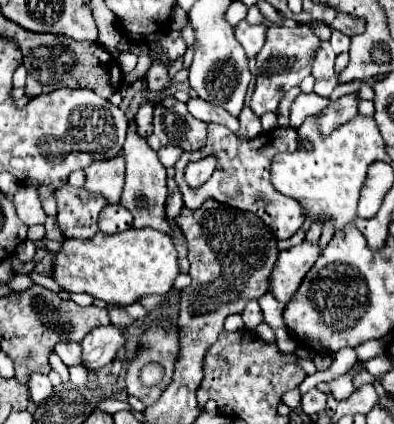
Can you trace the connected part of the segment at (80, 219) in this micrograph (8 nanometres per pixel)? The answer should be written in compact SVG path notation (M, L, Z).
M62 186L56 190L58 224L66 238L92 238L98 232L98 214L106 206L104 198L94 198L82 188Z

